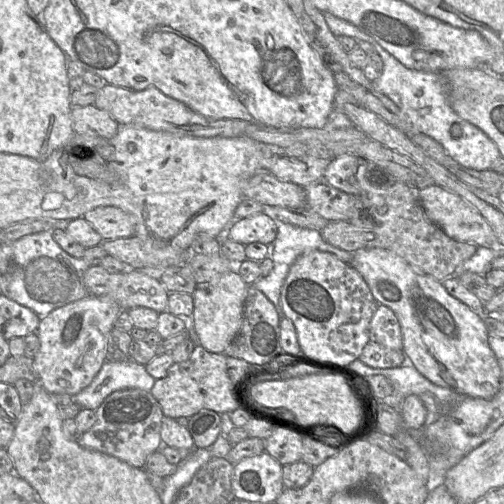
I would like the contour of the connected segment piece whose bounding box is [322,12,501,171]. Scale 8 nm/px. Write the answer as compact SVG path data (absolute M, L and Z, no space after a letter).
M322 12L335 36L350 36L371 44L384 63L382 75L373 83L376 91L389 97L410 120L413 128L436 142L460 166L477 171L489 170L501 155L496 144L479 128L460 118L452 109L445 81L438 72L420 72L402 65L382 48L376 40L352 23L329 12Z

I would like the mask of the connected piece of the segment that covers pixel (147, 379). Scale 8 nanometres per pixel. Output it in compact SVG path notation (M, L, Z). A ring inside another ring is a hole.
M131 358L123 362L105 361L92 382L71 396L71 401L84 409L95 411L115 391L132 388L150 391L154 383L155 379L145 366Z

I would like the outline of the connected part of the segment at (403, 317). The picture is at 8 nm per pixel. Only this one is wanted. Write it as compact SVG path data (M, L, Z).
M363 248L353 253L350 264L368 284L379 305L389 307L397 316L403 337L403 352L417 369L433 384L457 393L482 399L491 399L500 388L501 368L489 346L489 333L484 314L474 312L466 304L451 296L441 281L425 275L403 258L382 248Z

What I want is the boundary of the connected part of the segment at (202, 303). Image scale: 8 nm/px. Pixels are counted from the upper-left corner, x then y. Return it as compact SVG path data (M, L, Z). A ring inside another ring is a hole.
M231 270L209 284L199 285L192 293L192 322L199 345L217 354L224 353L230 346L241 329L248 286L236 270Z

